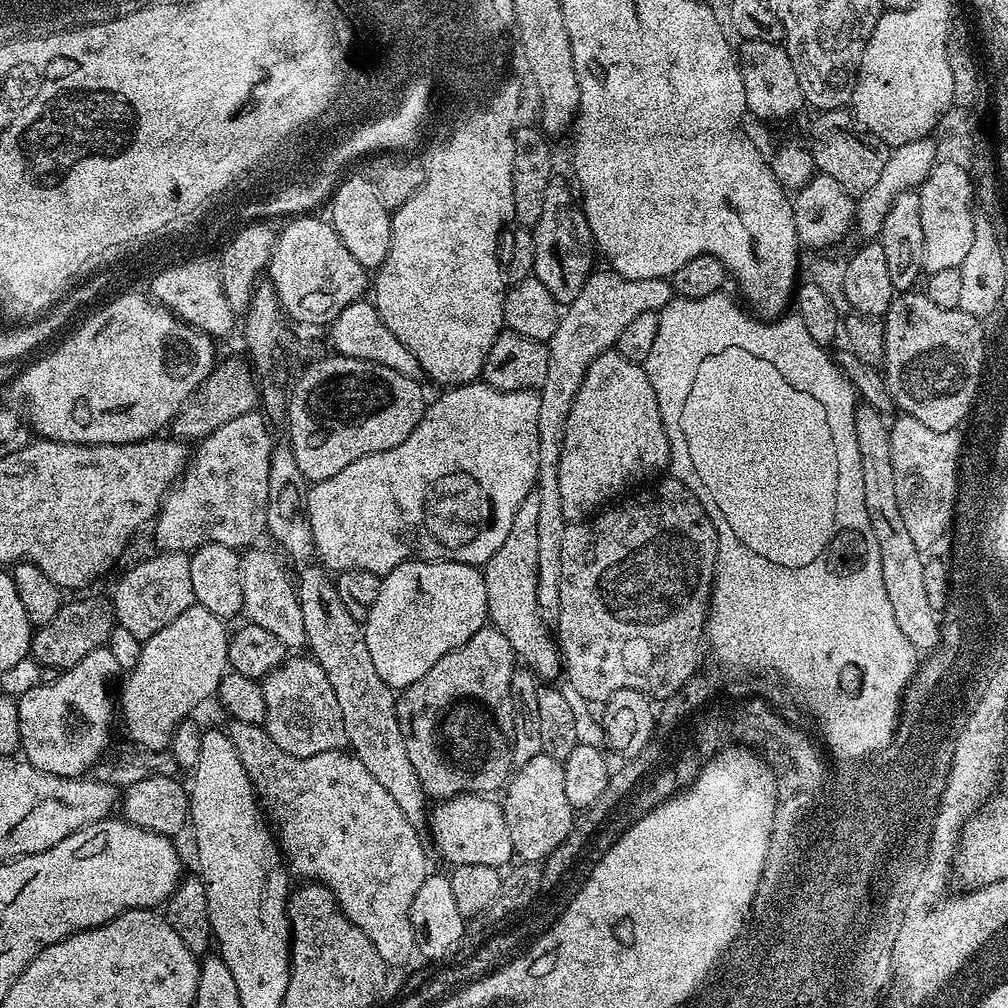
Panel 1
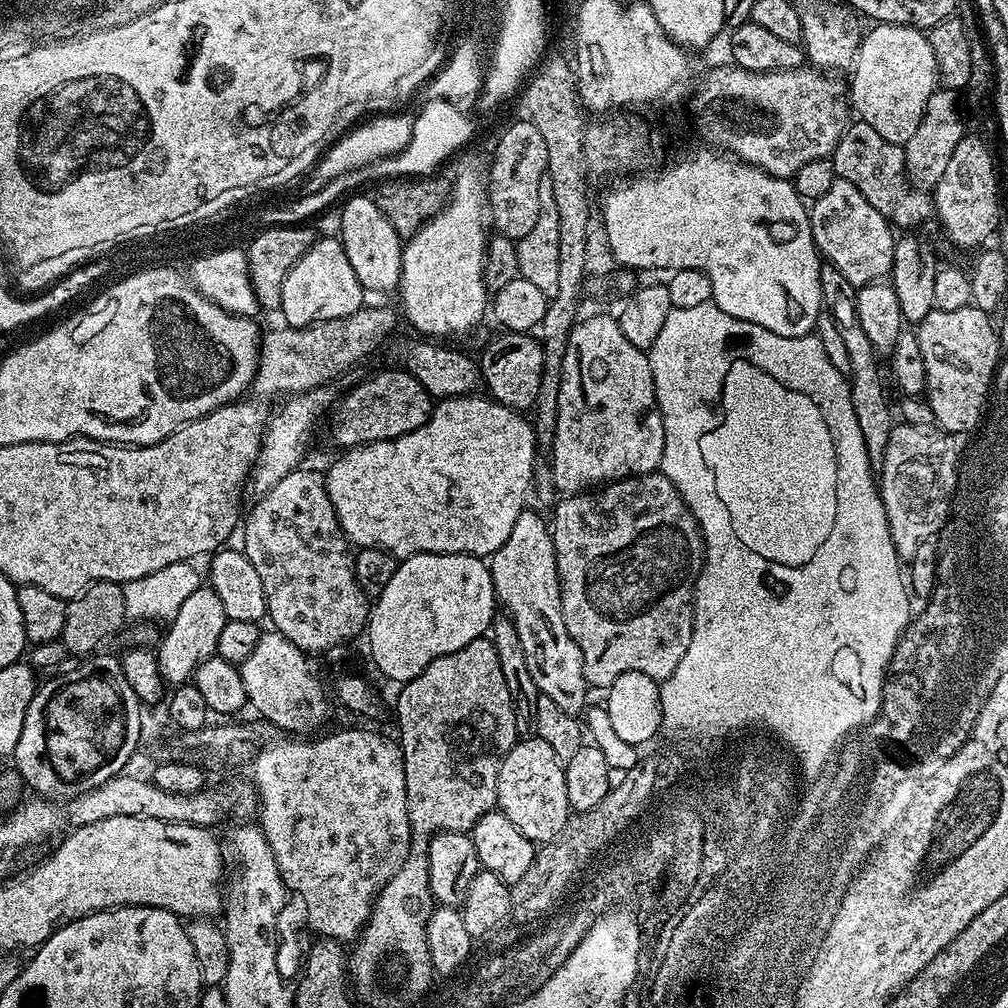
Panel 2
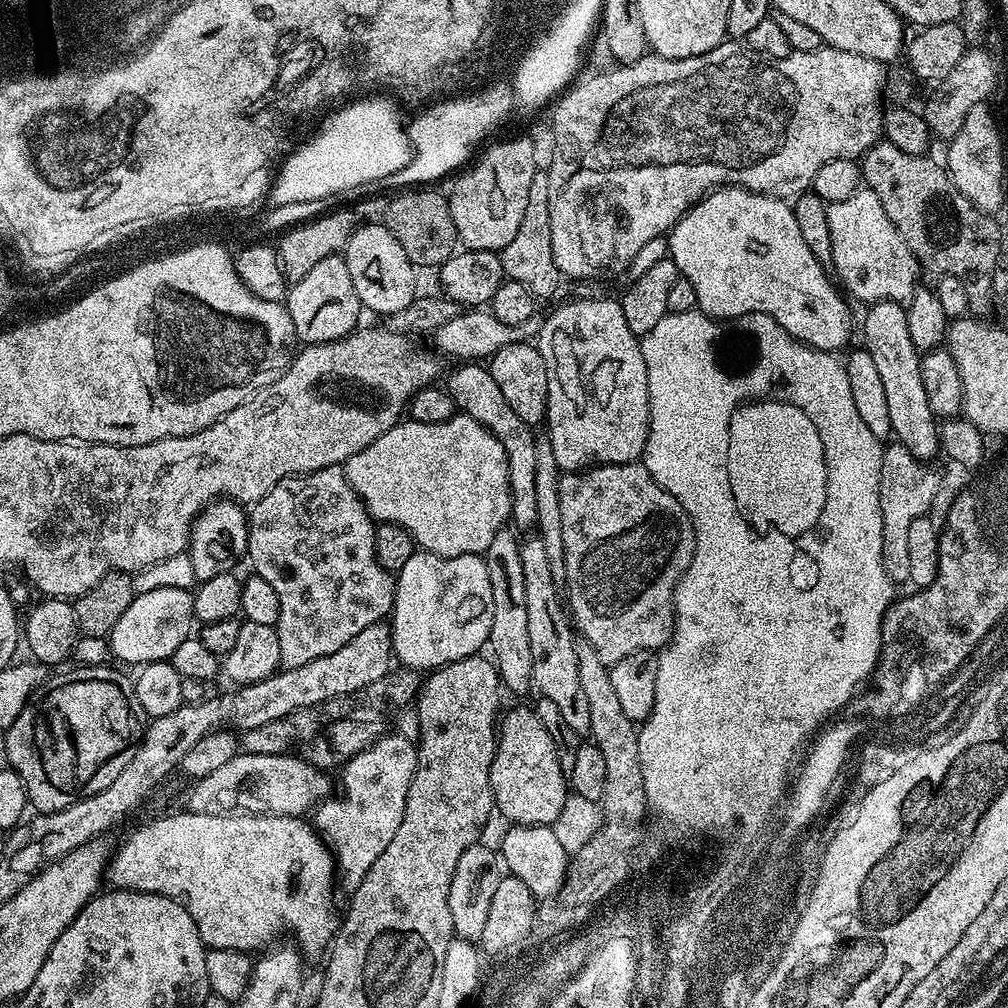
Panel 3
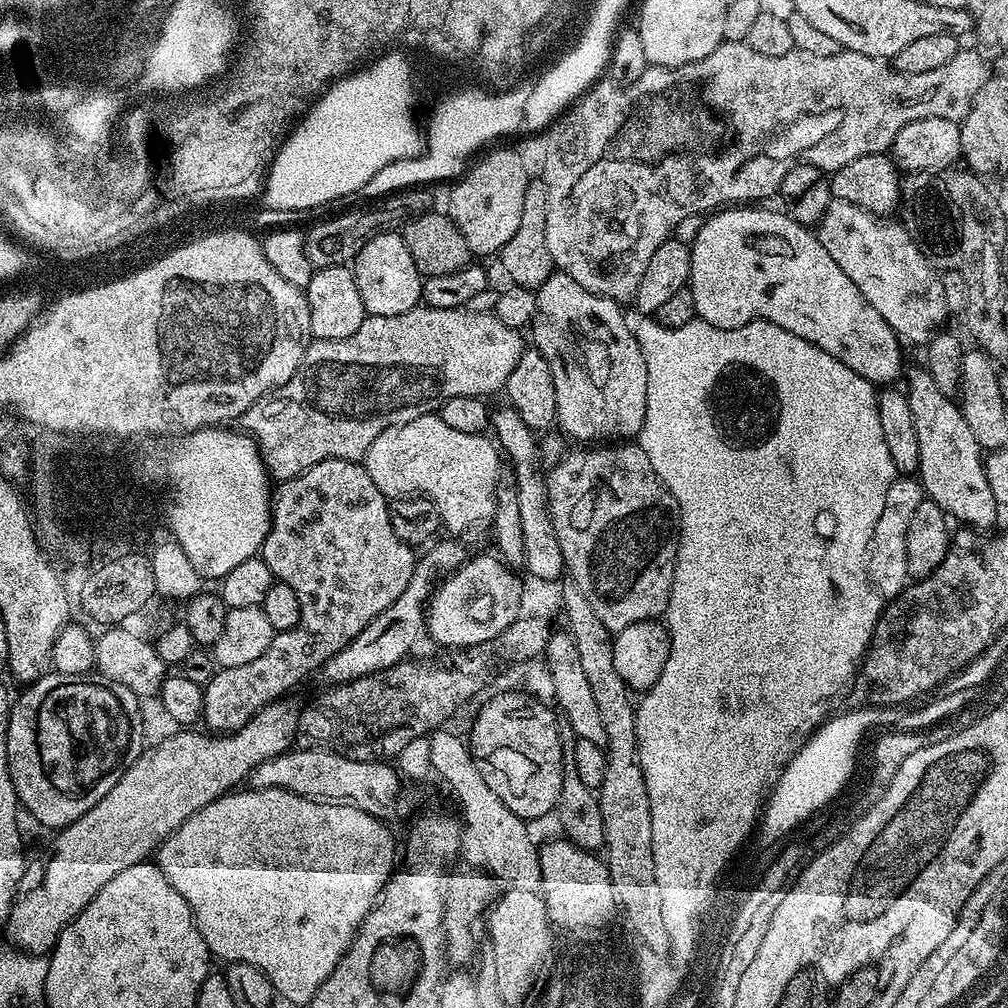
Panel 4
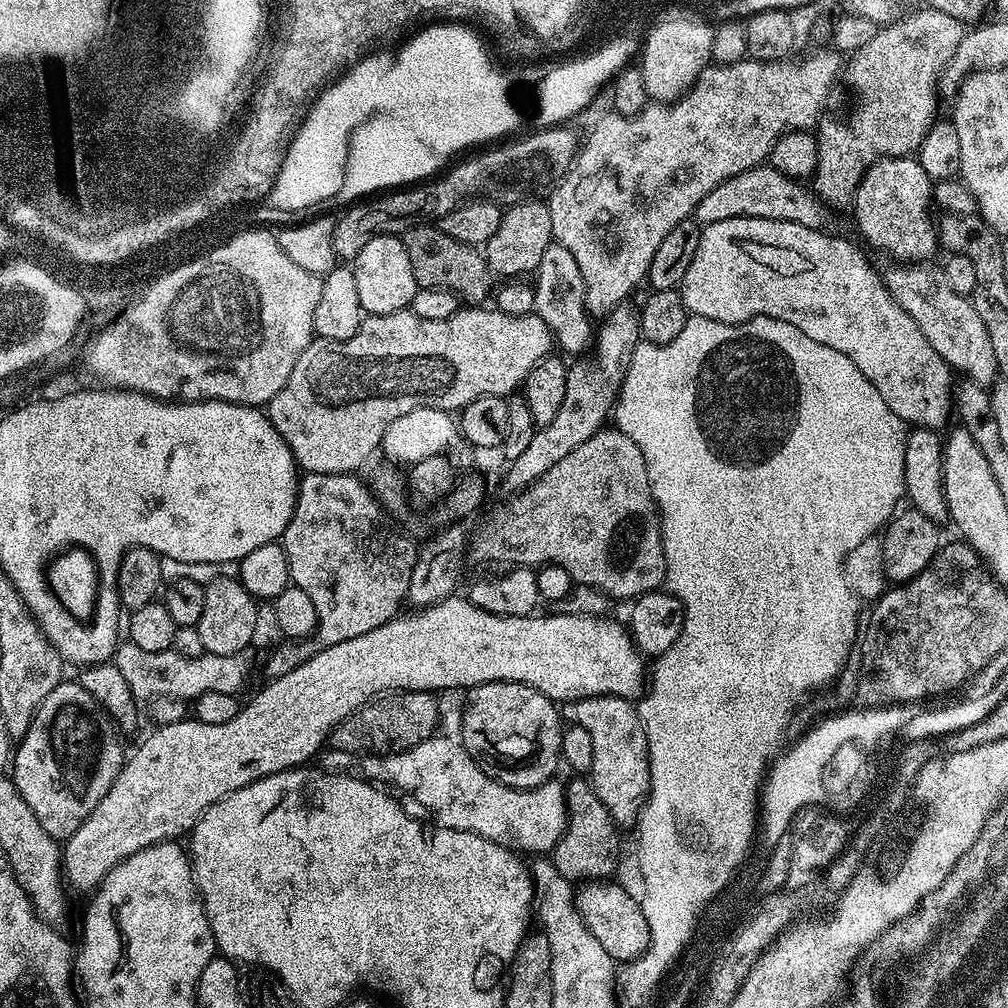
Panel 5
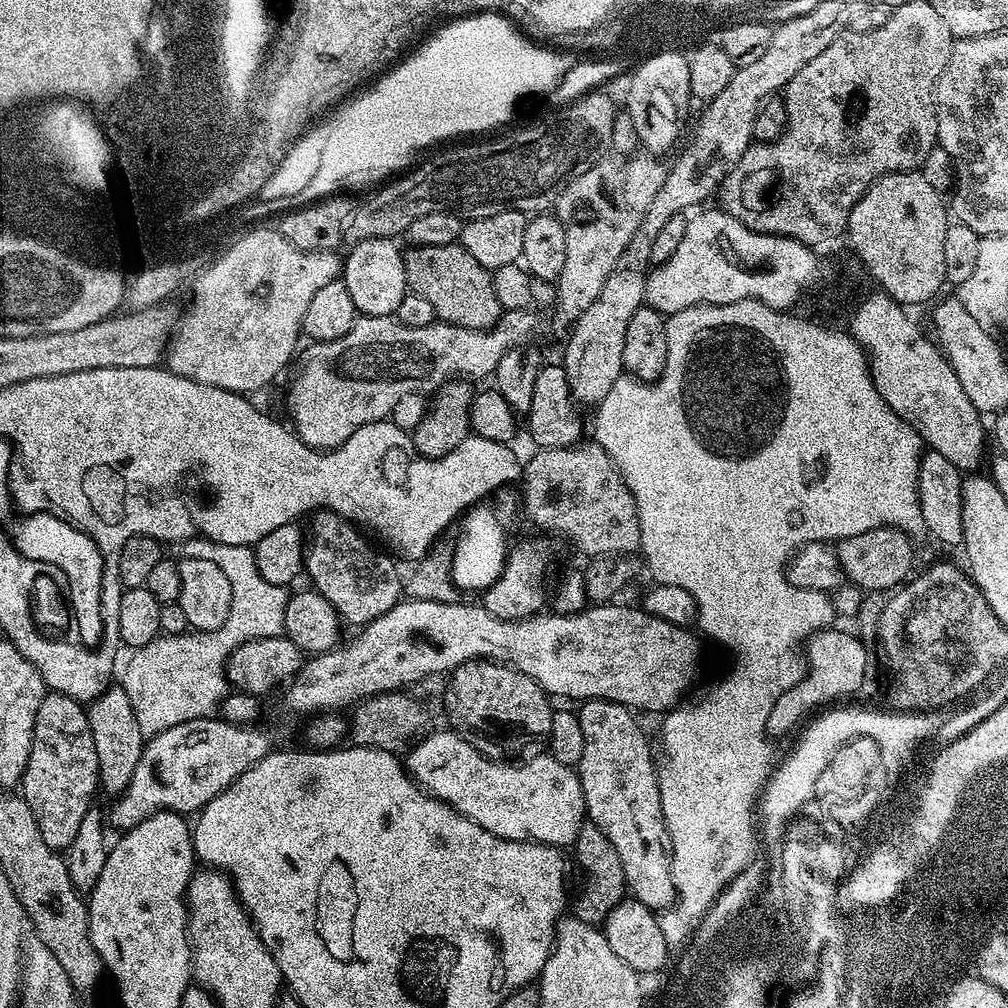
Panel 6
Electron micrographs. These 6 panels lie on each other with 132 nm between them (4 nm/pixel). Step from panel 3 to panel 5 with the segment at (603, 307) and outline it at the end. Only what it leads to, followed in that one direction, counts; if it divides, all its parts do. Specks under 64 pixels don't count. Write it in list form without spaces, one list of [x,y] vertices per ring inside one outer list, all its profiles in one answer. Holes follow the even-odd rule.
[[[548,244],[542,253],[542,262],[538,262],[536,267],[534,279],[534,312],[552,332],[555,347],[561,348],[561,353],[584,352],[587,348],[589,351],[594,340],[594,324],[584,306],[584,283],[578,270],[578,262],[574,262],[574,254],[570,254],[570,250],[566,250],[566,246],[561,244]]]

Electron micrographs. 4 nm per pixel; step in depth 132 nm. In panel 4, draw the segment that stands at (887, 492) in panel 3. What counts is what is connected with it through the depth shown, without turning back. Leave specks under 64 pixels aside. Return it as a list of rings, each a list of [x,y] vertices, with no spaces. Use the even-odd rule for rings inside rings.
[[[916,478],[893,480],[886,494],[886,506],[882,510],[882,518],[878,518],[878,526],[874,526],[874,534],[868,543],[868,580],[881,597],[893,598],[909,587],[906,534],[910,530],[914,510],[918,510],[918,506],[925,498],[924,489],[920,487],[919,479]]]

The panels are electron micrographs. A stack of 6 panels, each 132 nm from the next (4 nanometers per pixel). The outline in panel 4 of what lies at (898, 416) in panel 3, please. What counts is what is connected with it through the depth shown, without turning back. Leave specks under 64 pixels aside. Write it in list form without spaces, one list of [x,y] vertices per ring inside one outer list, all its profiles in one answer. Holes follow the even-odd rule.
[[[927,367],[909,371],[906,395],[914,429],[918,436],[918,479],[927,499],[932,500],[951,519],[962,516],[965,520],[988,524],[992,520],[996,495],[984,469],[985,457],[980,444],[974,438],[974,430],[966,422],[959,403],[953,397],[942,394],[934,386],[934,378]]]

